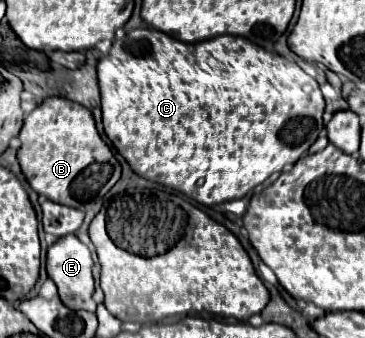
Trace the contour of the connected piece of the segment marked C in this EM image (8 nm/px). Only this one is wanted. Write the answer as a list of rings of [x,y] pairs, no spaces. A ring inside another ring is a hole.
[[[142,27],[126,33],[122,39],[116,39],[112,43],[112,49],[106,57],[98,61],[98,83],[100,83],[100,93],[102,93],[102,123],[104,123],[104,133],[112,141],[112,145],[120,151],[120,155],[128,161],[134,173],[140,177],[160,183],[164,187],[176,189],[190,199],[194,199],[200,205],[220,205],[232,199],[242,199],[252,191],[256,185],[264,183],[272,173],[282,171],[286,165],[294,165],[302,153],[310,149],[310,145],[318,139],[320,129],[324,127],[322,115],[324,115],[324,97],[320,91],[320,85],[316,79],[306,75],[296,63],[284,59],[278,53],[270,53],[252,41],[244,37],[232,37],[232,35],[222,35],[214,37],[208,41],[200,43],[184,43],[178,41],[158,29],[152,27]]]

